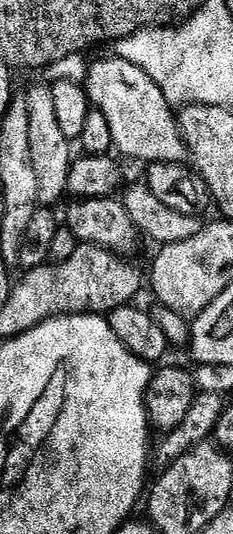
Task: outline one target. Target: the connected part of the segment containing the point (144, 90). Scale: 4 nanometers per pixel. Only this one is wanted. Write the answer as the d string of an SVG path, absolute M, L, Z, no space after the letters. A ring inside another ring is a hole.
M100 59L88 71L86 90L93 108L105 115L106 122L110 125L110 134L114 136L112 145L117 152L120 150L128 159L141 159L141 164L144 165L184 163L188 159L188 146L184 144L173 104L166 101L159 82L155 78L152 80L138 64L131 63L128 59Z

